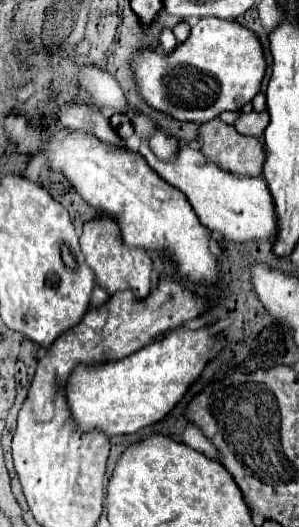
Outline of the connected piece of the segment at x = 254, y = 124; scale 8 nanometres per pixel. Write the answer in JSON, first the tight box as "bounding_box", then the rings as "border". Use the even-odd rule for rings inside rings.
{"bounding_box":[233,112,269,136],"border":[[[239,112],[239,118],[233,122],[235,130],[243,136],[261,136],[265,126],[269,124],[269,114],[267,112]]]}

